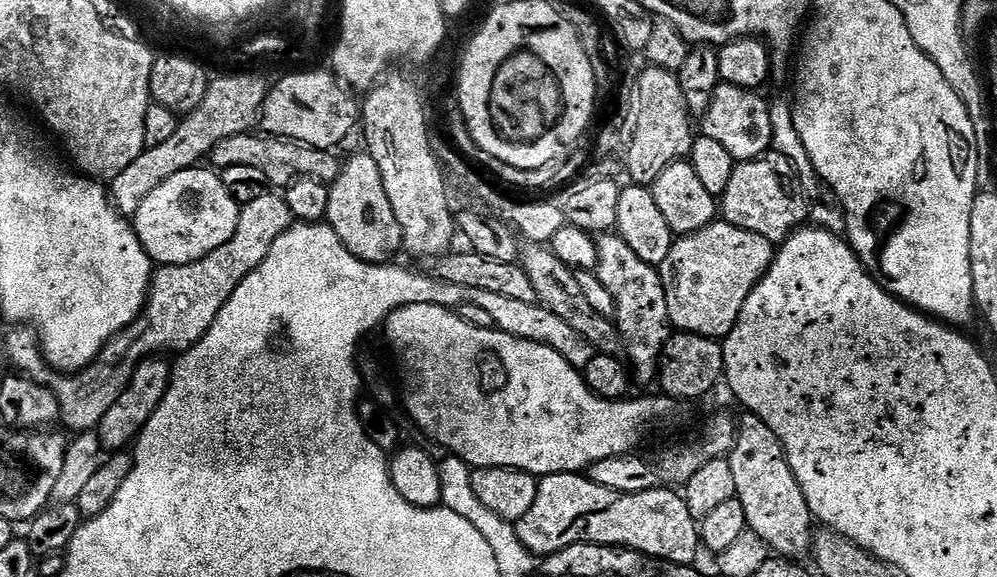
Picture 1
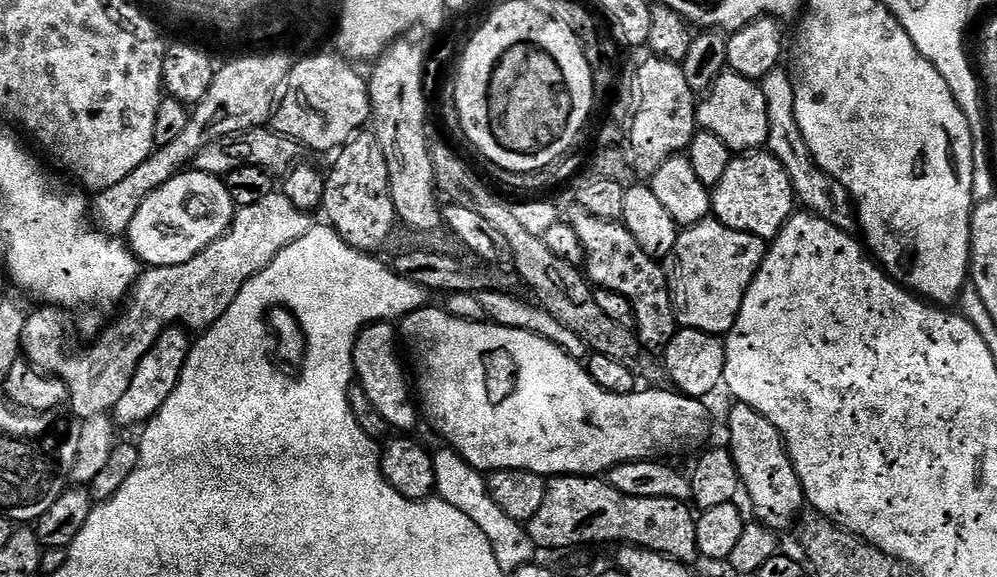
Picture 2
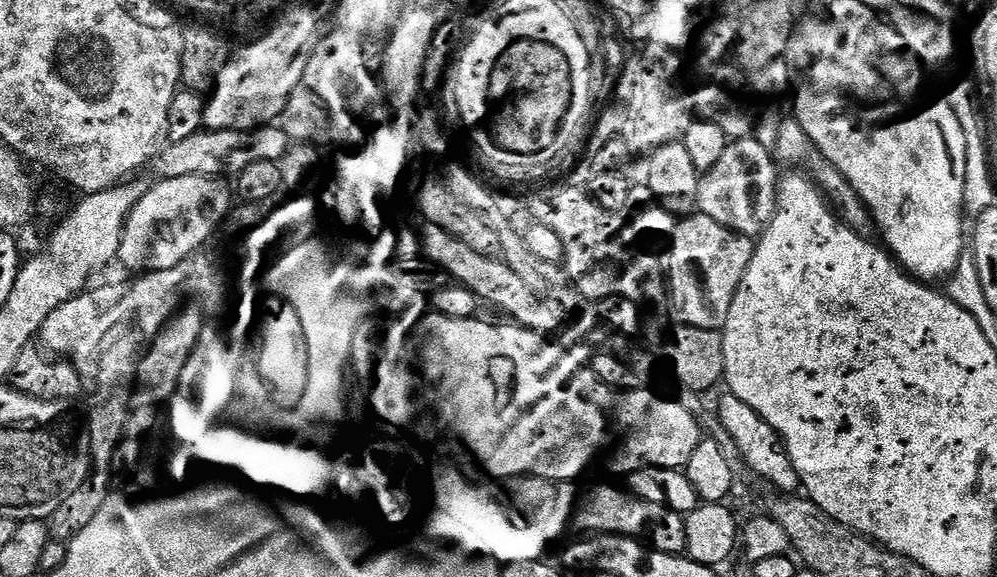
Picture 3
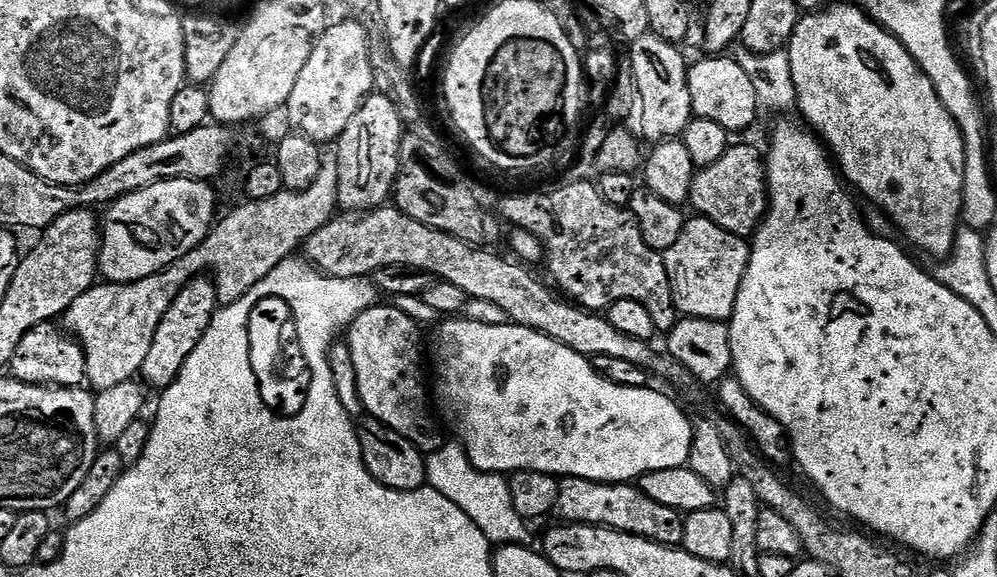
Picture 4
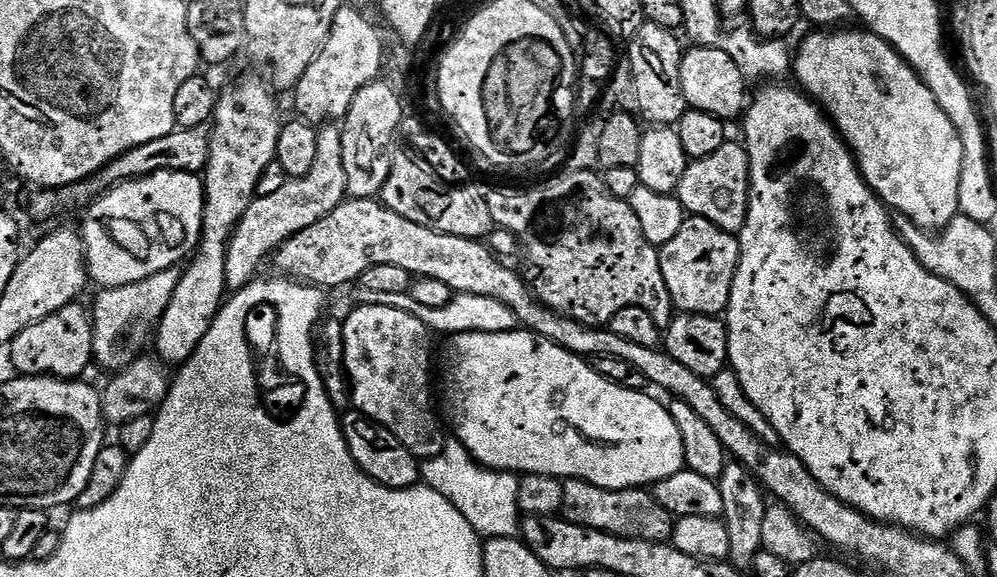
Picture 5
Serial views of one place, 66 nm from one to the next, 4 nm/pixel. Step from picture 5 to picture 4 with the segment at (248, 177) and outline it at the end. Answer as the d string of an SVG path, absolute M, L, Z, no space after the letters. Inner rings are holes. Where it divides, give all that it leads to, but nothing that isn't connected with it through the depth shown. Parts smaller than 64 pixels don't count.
M204 274L195 276L180 291L178 298L174 298L170 310L166 310L162 322L158 322L158 330L154 333L154 342L150 342L146 362L142 362L140 376L149 389L163 390L174 383L182 366L186 366L186 358L190 358L194 346L202 342L202 334L206 334L217 307L216 281Z

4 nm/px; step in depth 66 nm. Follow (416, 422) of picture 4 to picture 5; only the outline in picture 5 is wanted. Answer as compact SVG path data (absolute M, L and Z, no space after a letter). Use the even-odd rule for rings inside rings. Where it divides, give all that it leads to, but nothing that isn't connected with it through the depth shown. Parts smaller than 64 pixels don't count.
M365 302L361 308L354 309L348 317L343 317L342 323L344 326L344 370L348 374L350 400L354 405L355 411L367 416L375 424L381 424L386 430L390 430L390 434L394 434L394 438L398 438L398 442L405 444L410 450L410 454L414 454L417 460L421 462L433 460L438 454L442 454L446 443L446 435L444 436L446 424L438 411L437 401L436 404L432 401L432 339L434 339L434 336L430 329L421 320L414 318L414 314L410 314L406 310L398 310L394 306L382 306L371 302Z

